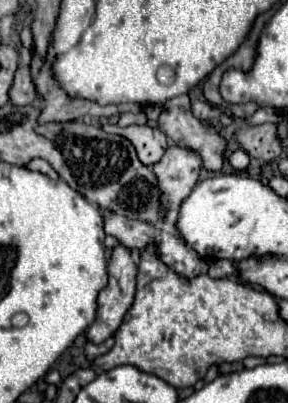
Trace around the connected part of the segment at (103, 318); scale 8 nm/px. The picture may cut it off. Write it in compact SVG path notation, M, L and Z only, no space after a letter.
M117 244L113 250L111 250L111 260L109 260L109 282L107 286L99 292L99 298L97 298L97 318L95 322L89 326L87 330L87 338L95 344L103 344L105 340L109 340L115 330L119 328L119 324L123 322L123 316L125 312L131 308L133 304L133 298L135 298L135 286L137 286L137 266L131 258L131 250L123 244Z

